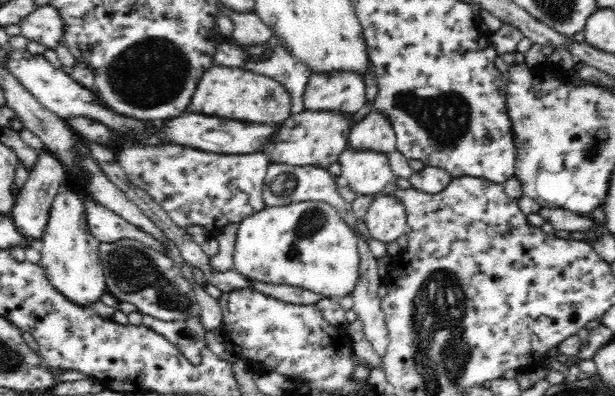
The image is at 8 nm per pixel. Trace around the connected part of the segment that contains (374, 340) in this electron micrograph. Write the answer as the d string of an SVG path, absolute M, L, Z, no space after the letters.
M363 235L358 238L358 252L359 252L359 282L353 291L353 311L357 314L357 318L363 324L363 332L365 339L371 343L375 353L383 359L390 343L387 323L385 320L384 310L381 308L382 299L379 298L380 276L378 271L378 260L371 252L369 244Z

